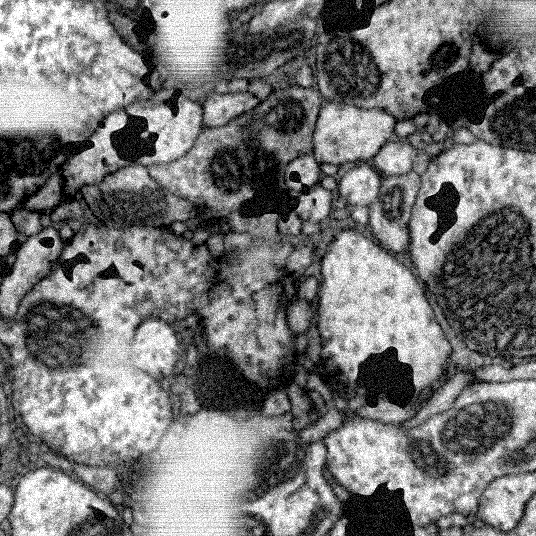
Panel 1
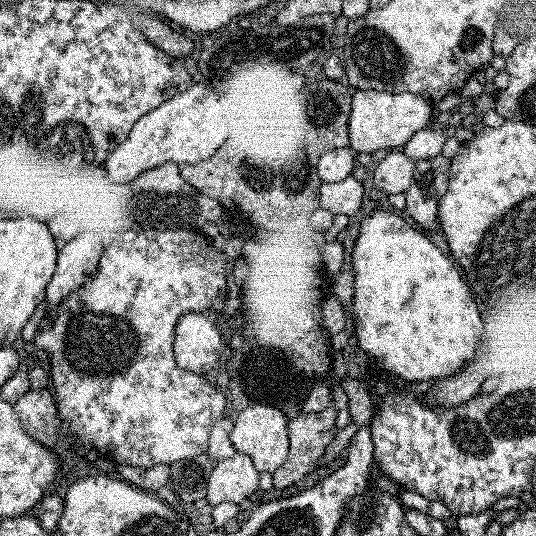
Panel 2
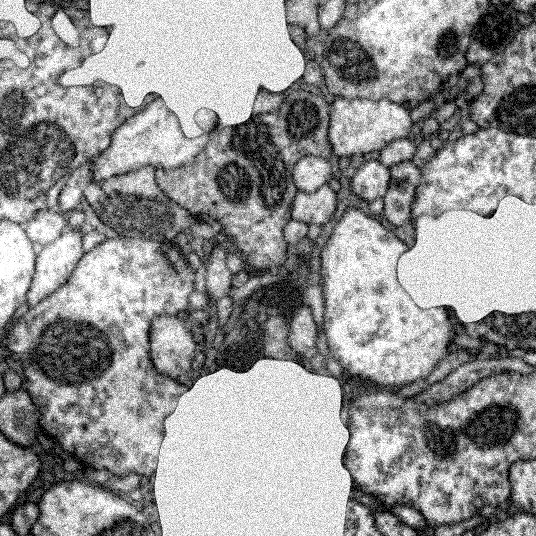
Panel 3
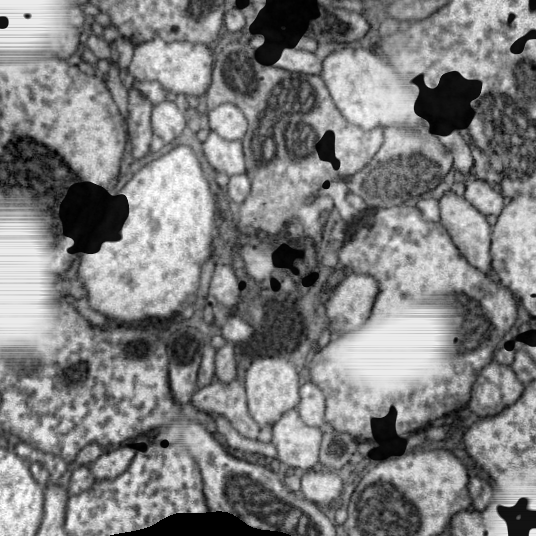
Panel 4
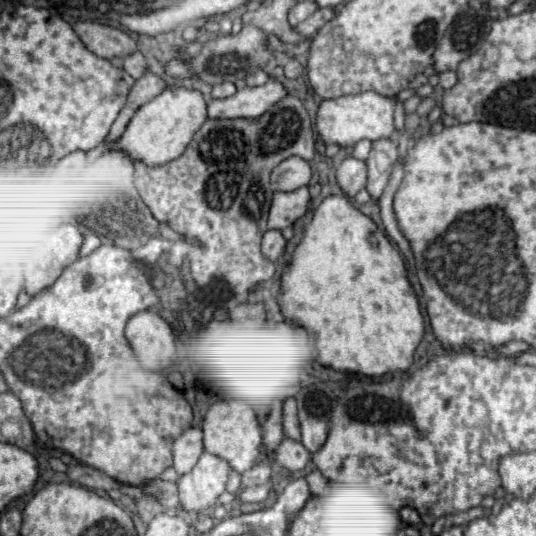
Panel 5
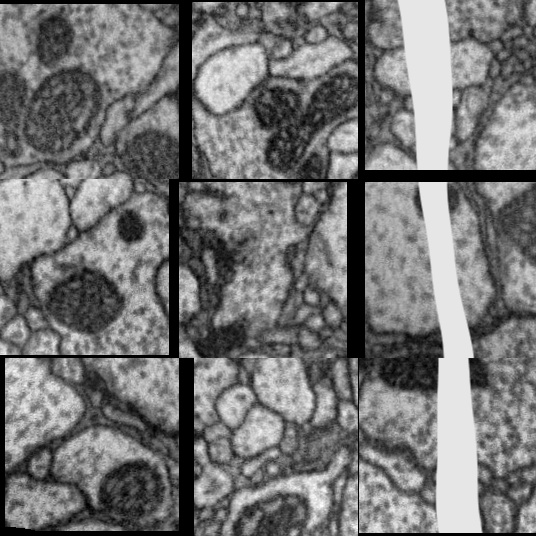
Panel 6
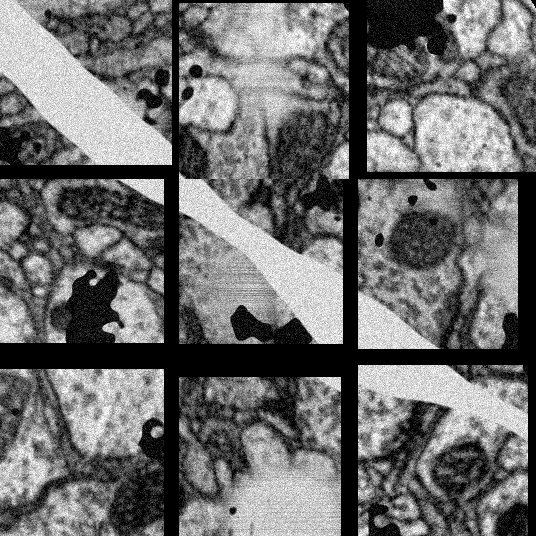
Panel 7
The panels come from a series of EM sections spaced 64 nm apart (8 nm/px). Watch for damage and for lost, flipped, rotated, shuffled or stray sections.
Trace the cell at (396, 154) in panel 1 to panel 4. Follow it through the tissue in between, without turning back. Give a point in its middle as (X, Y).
(153, 92)

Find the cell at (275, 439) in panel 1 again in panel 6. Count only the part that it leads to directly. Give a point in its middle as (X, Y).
(349, 418)

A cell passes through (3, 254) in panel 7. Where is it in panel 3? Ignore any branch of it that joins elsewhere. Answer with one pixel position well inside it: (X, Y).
(404, 177)

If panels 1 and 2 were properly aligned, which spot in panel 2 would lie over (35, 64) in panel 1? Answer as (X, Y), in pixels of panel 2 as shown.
(62, 72)

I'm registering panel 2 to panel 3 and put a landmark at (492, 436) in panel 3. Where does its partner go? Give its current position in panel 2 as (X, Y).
(517, 426)

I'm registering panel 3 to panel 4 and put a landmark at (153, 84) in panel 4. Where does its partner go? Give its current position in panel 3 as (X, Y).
(388, 141)

